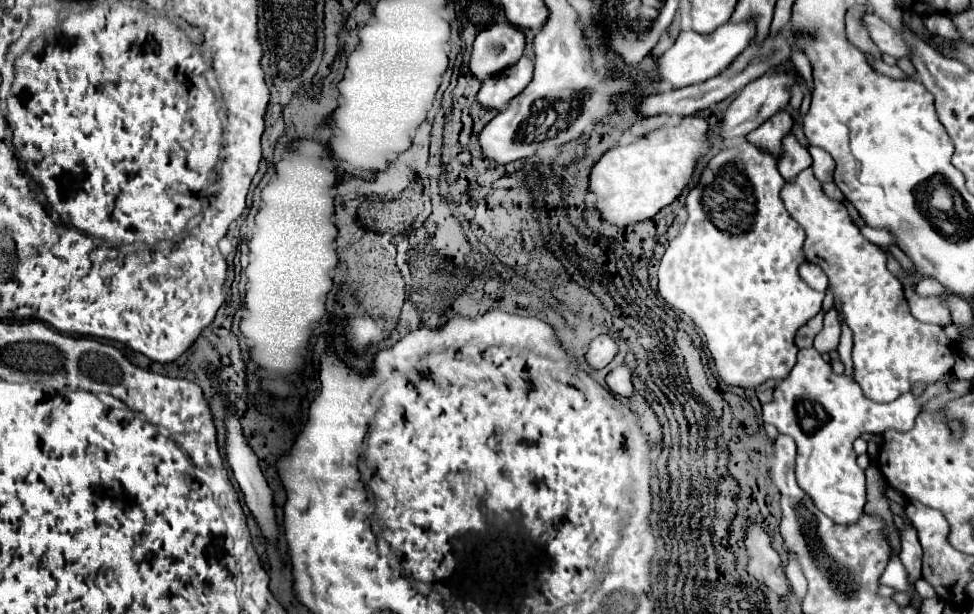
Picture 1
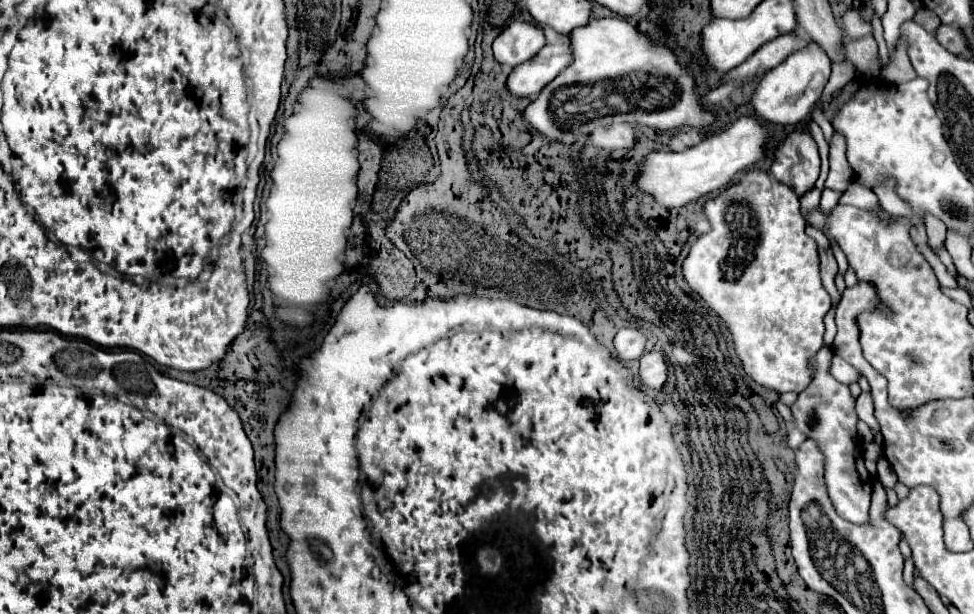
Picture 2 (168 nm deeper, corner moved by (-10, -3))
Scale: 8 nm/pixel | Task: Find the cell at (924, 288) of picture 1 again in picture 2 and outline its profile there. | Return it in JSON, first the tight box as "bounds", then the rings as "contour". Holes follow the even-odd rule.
{"bounds":[925,214,947,250],"contour":[[[927,214],[925,217],[927,241],[933,250],[939,249],[943,246],[946,239],[947,229],[945,225],[931,214]]]}

